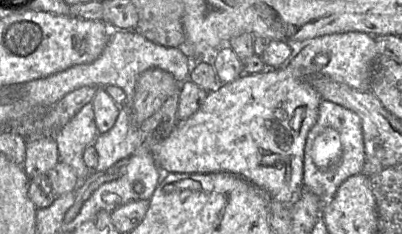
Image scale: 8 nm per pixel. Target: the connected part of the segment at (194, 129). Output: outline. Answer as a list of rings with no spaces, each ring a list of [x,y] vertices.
[[[346,32],[313,38],[308,41],[308,44],[302,51],[296,56],[292,56],[283,67],[278,69],[267,69],[258,74],[243,74],[235,81],[228,84],[221,84],[217,90],[208,92],[208,96],[201,107],[189,118],[178,121],[170,135],[151,149],[151,154],[159,168],[163,171],[177,173],[229,172],[248,180],[265,191],[270,198],[273,198],[274,200],[283,204],[294,204],[299,199],[303,189],[304,149],[306,139],[309,131],[317,121],[319,104],[322,100],[319,93],[305,81],[306,76],[319,73],[358,91],[370,91],[373,65],[379,57],[380,54],[377,50],[374,36],[367,33]]]

